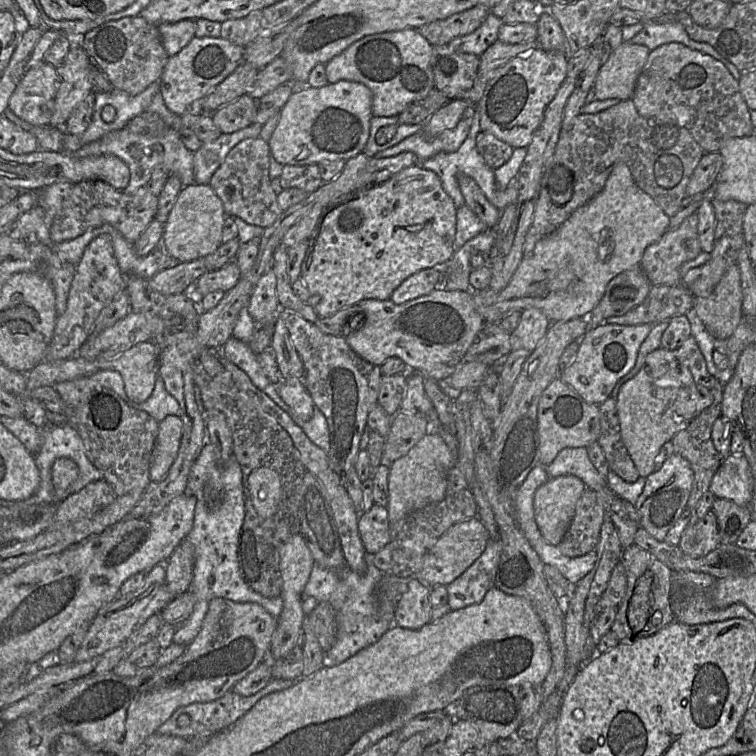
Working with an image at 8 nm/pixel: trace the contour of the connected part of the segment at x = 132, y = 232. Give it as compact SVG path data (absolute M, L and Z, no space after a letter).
M89 179L75 183L65 196L50 227L53 243L71 240L90 228L109 224L115 227L130 243L134 243L146 227L155 219L158 196L147 185L127 194L100 179Z

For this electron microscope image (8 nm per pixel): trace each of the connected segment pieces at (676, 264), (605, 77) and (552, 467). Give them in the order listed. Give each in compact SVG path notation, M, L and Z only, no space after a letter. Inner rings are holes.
M692 213L673 230L644 250L640 267L652 285L675 286L682 282L679 268L702 252L698 238L698 215Z
M624 41L611 51L594 81L595 98L632 99L637 79L650 51L645 45Z
M586 447L564 448L544 468L551 478L563 475L576 476L583 481L586 489L595 492L602 490L607 484L607 480L601 477L590 461Z

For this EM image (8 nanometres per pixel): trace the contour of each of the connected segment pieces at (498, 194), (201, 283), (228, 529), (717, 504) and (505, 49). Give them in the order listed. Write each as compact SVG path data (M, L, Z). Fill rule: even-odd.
M476 108L469 134L457 151L450 153L440 152L419 164L439 176L444 191L451 197L457 209L466 204L457 180L457 174L463 173L471 177L480 187L489 202L502 212L506 206L516 203L518 199L517 180L515 177L511 179L503 191L497 189L494 170L485 163L483 157L477 150L476 137L480 131L480 113Z
M232 260L221 268L207 271L201 275L190 292L197 294L198 299L215 290L226 292L236 285L240 277L239 266L235 260Z
M206 442L199 457L195 461L187 482L184 494L196 498L193 526L185 540L192 543L195 550L193 579L189 587L195 596L195 604L190 617L181 625L176 626L173 636L175 644L188 646L201 630L209 602L216 597L226 598L234 602L252 602L261 605L270 615L278 618L283 609L281 596L264 597L252 590L242 579L238 566L238 539L245 517L245 494L242 483L240 464L232 454L230 458L220 461L219 450ZM207 480L220 481L224 488L223 502L218 509L210 510L204 500L203 488ZM213 577L212 584L208 578Z
M715 497L711 510L717 519L721 544L735 544L752 519L748 506L739 506L724 498Z
M500 40L490 45L479 56L479 66L473 86L463 92L462 99L476 104L483 96L487 83L493 72L520 53L528 53L538 47L535 42L504 43Z

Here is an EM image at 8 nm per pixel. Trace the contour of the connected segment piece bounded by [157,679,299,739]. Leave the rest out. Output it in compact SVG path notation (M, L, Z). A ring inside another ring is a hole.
M272 679L271 682L263 689L251 696L241 696L235 692L228 691L221 698L210 702L192 703L187 706L178 708L169 719L167 719L158 729L160 734L180 736L187 739L190 738L208 738L212 735L230 727L241 717L243 717L248 710L250 710L261 698L273 692L278 692L290 688L297 683L299 679L282 680ZM182 714L187 714L190 717L188 726L181 728L178 725L178 718Z

